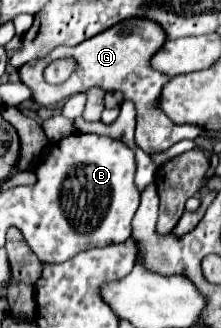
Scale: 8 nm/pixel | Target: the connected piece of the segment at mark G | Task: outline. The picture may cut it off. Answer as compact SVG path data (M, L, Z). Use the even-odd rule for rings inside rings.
M129 18L123 20L105 32L99 32L97 36L85 40L79 46L57 46L51 54L31 60L25 66L19 68L21 82L25 82L33 90L33 100L43 106L53 106L57 102L65 102L73 94L87 92L87 88L101 88L105 92L121 92L125 100L133 100L135 112L137 112L137 130L135 130L135 142L143 150L165 150L171 144L183 139L194 140L201 132L201 128L195 126L177 126L173 124L167 114L159 106L159 96L165 84L171 80L167 74L157 72L151 66L151 58L161 50L161 46L167 42L167 34L155 20L149 18ZM55 56L73 56L77 60L77 70L71 74L71 78L63 84L47 84L43 80L43 70L49 62L55 60Z

